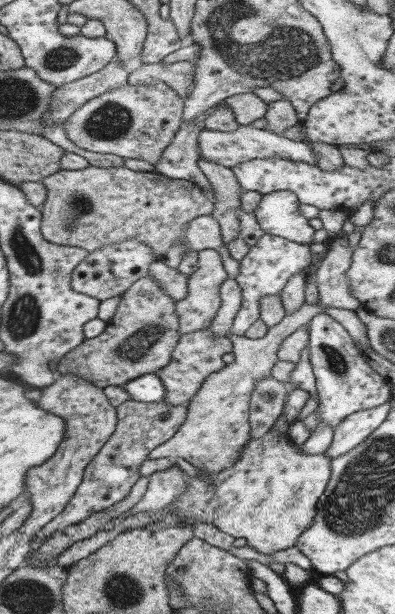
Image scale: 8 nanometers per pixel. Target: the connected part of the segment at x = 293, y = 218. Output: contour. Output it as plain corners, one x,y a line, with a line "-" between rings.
270,191
262,195
253,214
266,234
300,244
310,244
314,242
315,230
308,225
308,219
298,212
298,204
297,196
290,191

